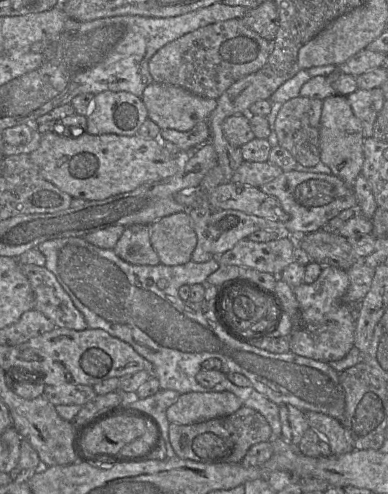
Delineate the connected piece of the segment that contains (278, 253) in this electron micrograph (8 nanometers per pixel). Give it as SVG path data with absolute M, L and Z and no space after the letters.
M291 235L269 242L254 242L246 238L213 259L220 265L242 266L280 275L283 269L294 261L293 251L296 246L299 245Z

